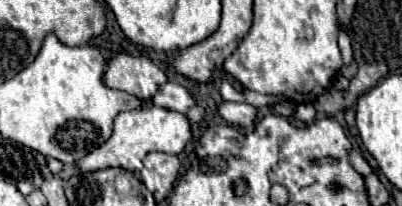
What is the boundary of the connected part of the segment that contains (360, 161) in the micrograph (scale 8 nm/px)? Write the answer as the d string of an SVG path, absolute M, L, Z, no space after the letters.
M351 151L351 155L349 155L349 161L351 161L353 169L357 169L357 173L361 173L363 177L367 177L367 175L371 173L371 167L369 167L369 163L363 159L363 155L361 155L361 153L357 153L357 151Z

